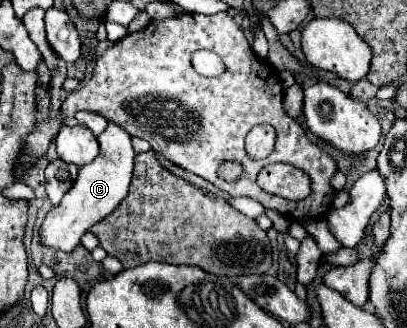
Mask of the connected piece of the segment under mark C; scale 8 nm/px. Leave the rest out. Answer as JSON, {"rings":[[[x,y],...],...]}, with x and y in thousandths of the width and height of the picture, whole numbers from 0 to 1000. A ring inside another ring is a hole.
{"rings":[[[265,375],[260,399],[241,418],[241,436],[246,473],[226,497],[197,509],[182,570],[152,601],[138,631],[128,631],[128,643],[103,674],[98,741],[108,753],[128,753],[143,765],[182,765],[197,747],[197,723],[221,704],[246,668],[256,668],[270,643],[280,643],[290,619],[310,601],[329,509],[329,454],[319,436],[319,412],[300,387]]]}

